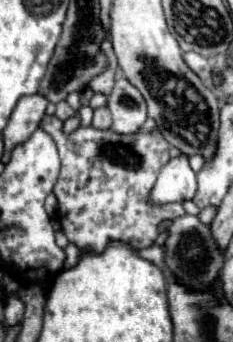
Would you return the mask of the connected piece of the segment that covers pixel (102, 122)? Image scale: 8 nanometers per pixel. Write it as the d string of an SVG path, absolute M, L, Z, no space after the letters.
M98 107L98 109L94 109L92 127L96 127L96 129L110 129L110 123L112 123L112 119L110 119L108 107Z

